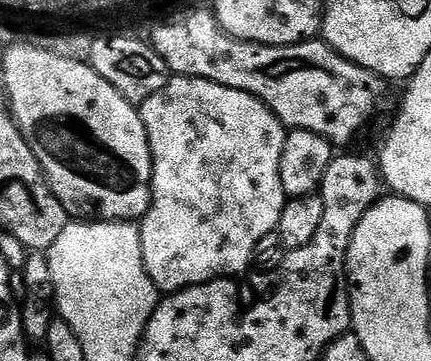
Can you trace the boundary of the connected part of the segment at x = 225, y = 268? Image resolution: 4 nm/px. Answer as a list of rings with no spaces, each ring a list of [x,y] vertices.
[[[173,76],[166,83],[166,87],[162,87],[162,91],[150,95],[150,99],[142,102],[139,111],[142,123],[146,127],[146,135],[152,152],[152,202],[146,215],[139,222],[140,242],[142,243],[144,266],[157,290],[161,294],[171,295],[207,281],[236,279],[241,276],[239,273],[247,274],[256,256],[258,243],[266,235],[276,232],[284,210],[286,194],[282,187],[280,164],[282,163],[286,126],[254,95],[250,95],[246,91],[222,87],[210,79],[198,79],[197,77]]]

